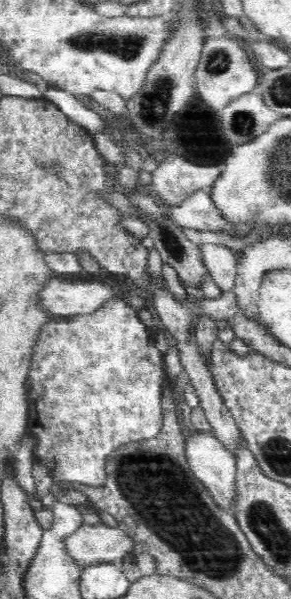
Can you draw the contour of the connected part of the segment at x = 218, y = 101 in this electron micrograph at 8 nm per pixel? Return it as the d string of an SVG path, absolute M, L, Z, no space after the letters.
M207 38L202 47L202 56L193 74L193 89L196 97L207 107L220 112L237 97L251 92L259 81L260 73L253 71L253 62L236 39Z

